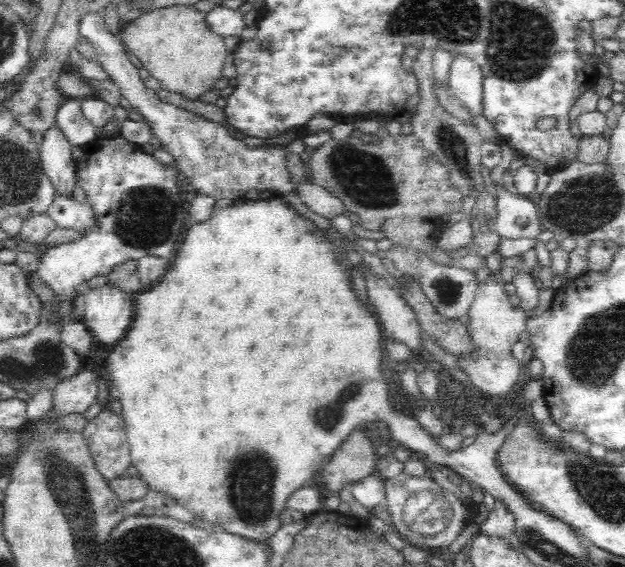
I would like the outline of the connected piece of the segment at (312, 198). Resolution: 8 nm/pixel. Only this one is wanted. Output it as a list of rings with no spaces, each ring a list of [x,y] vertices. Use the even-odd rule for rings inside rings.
[[[311,180],[303,184],[294,184],[295,190],[287,192],[285,196],[297,196],[305,203],[305,206],[323,216],[323,218],[335,218],[347,214],[344,210],[344,202],[333,196],[326,188],[313,183]]]

